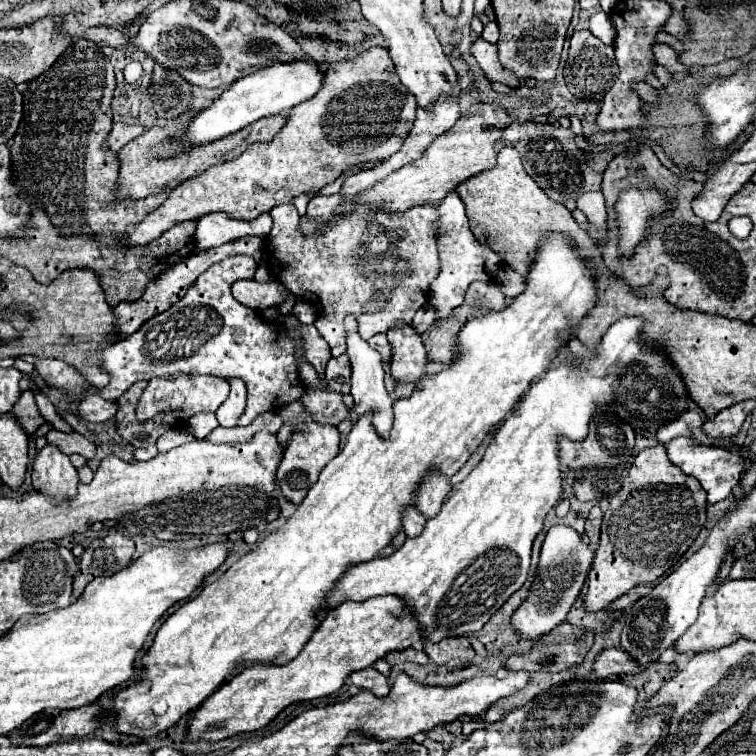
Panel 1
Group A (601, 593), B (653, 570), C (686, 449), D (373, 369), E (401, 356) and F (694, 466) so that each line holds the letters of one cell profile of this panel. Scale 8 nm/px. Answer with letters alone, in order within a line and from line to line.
A B
C F
D
E

